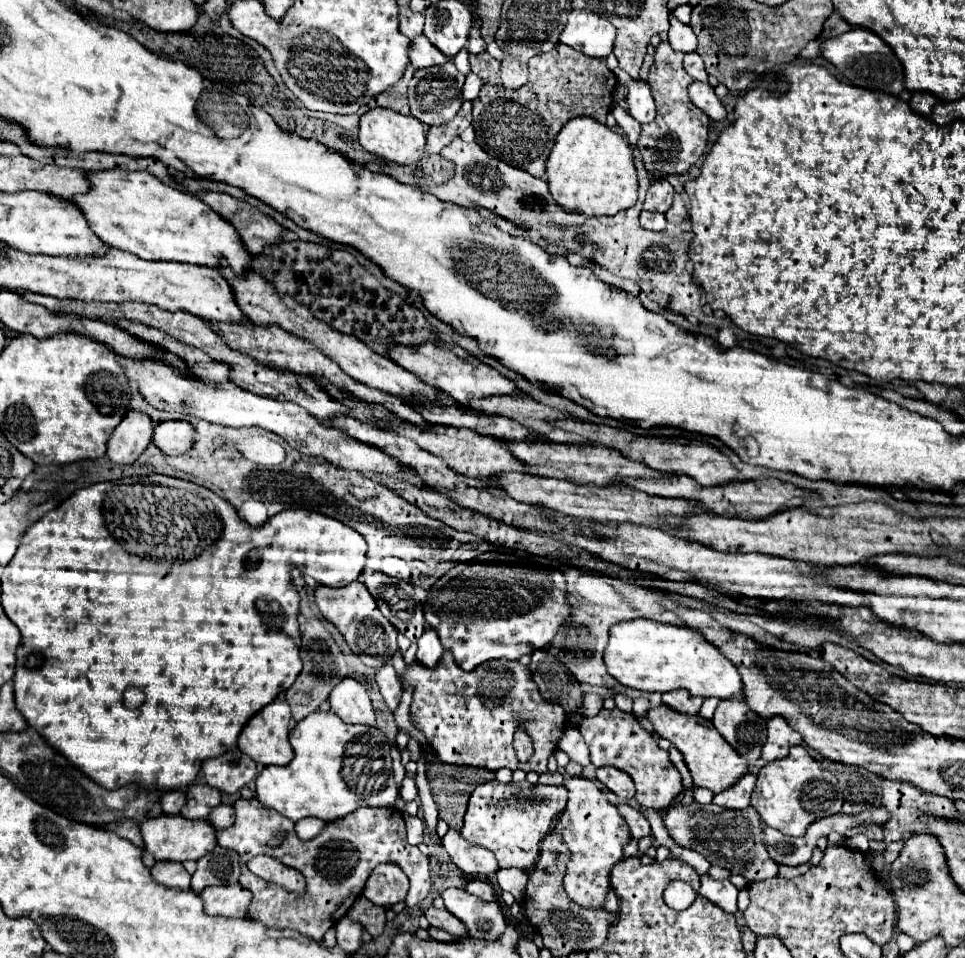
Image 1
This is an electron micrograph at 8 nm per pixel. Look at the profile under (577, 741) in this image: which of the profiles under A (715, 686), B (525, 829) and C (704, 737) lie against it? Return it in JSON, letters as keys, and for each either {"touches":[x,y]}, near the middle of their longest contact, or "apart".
{"A":"apart","B":"apart","C":"apart"}

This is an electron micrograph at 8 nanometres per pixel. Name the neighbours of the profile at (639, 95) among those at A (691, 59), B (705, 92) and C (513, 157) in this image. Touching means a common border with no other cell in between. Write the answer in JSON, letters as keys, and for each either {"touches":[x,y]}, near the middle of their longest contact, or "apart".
{"A":"apart","B":"apart","C":{"touches":[616,77]}}

